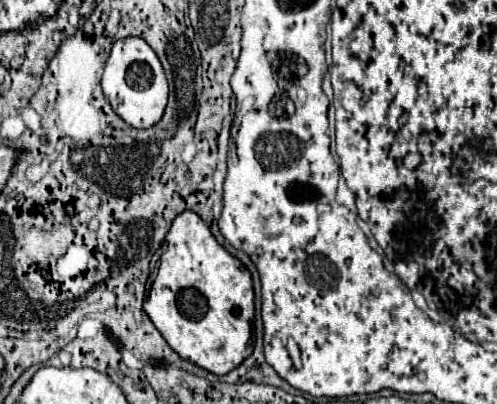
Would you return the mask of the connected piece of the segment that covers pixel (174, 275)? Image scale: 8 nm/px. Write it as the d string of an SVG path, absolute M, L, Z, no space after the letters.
M191 210L181 212L153 256L153 282L143 310L183 358L217 376L237 368L253 352L251 274L211 234Z

